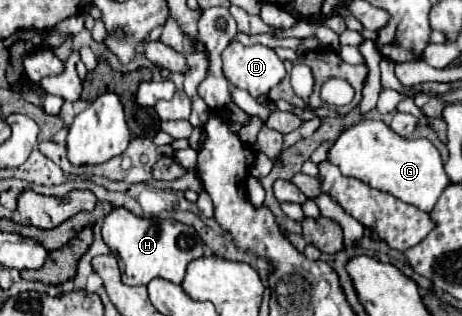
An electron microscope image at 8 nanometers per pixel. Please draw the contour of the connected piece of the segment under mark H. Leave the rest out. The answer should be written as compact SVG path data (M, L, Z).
M123 207L113 209L103 219L103 241L109 245L111 253L119 257L125 285L147 285L155 277L179 285L187 265L205 255L201 237L193 227L175 219L141 219Z

